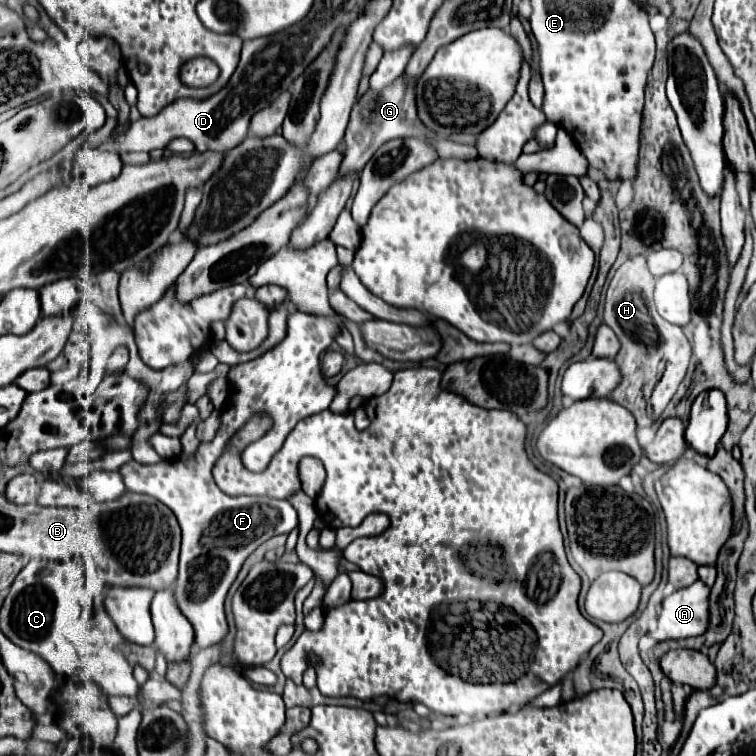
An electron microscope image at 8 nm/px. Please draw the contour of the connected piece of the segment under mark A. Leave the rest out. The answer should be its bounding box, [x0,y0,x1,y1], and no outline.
[648,581,710,641]

